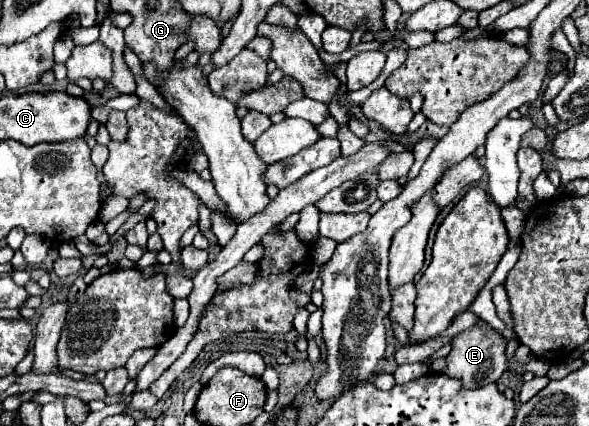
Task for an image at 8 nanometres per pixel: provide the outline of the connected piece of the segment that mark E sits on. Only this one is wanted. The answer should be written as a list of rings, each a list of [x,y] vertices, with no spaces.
[[[480,322],[480,326],[474,326],[452,340],[452,350],[446,356],[446,368],[442,370],[442,374],[460,380],[464,388],[472,390],[486,384],[494,384],[508,370],[508,360],[504,350],[506,350],[504,338],[498,332],[494,332],[486,322]]]

